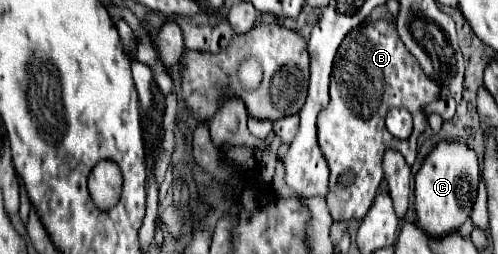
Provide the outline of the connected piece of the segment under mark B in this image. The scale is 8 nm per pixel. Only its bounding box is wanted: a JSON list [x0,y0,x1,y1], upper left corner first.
[317,19,439,221]

